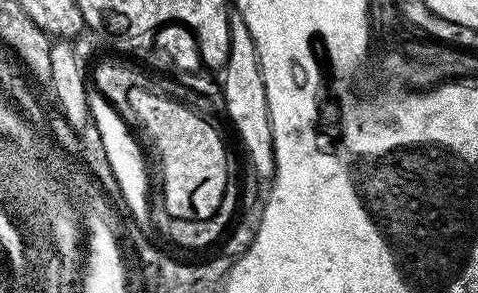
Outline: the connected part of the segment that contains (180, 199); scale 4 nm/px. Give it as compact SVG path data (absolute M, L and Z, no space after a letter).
M141 89L135 91L136 124L145 128L147 136L153 140L153 149L161 160L161 193L163 203L171 215L179 219L211 219L215 211L219 211L219 203L223 203L225 190L230 188L229 181L229 157L225 154L225 145L217 134L218 126L214 123L197 121L193 113L185 113L183 103L173 105L173 101L161 101L161 97L149 97L149 93L141 93Z

